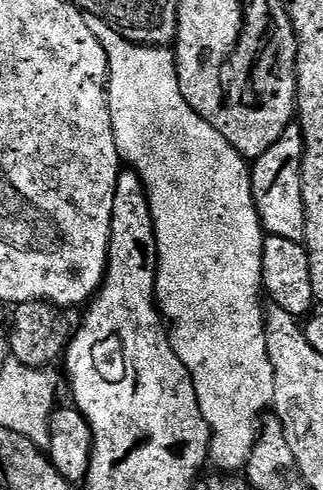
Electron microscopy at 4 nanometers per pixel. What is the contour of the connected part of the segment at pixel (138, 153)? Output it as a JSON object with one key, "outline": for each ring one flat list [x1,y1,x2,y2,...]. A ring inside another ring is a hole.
{"outline":[[94,16,86,17,85,20,87,27,91,29,91,34,95,34,95,38,99,38,99,46,103,46,103,50,107,54,107,62,109,63,109,83,107,87,109,89,109,109,111,110,111,126,115,134,115,146,119,150,122,161,132,171,139,174,139,178,145,187,145,197,149,199,149,209,151,210,153,229,157,239,157,290,155,299,162,317,167,321,169,340,173,343,175,354,179,358,179,362,183,362,183,366,187,366,187,370,191,374,195,394,199,402,199,410,209,427,208,463,210,465,214,464,217,470,225,474,240,473,240,468,242,471,248,465,253,443,258,438,259,421,262,419,261,411,264,408,268,409,273,402,273,367,271,366,271,360,267,358,265,314,263,303,261,304,261,300,263,301,261,267,263,266,263,246,265,245,267,233,262,228,261,219,255,210,255,198,251,194,251,178,249,177,250,165,245,157,237,153,235,146,231,146,231,142,227,142,227,138,223,138,223,134,219,134,219,130,215,130,215,126,211,126,211,122,203,119,190,106,187,98,183,98,179,78,177,77,177,57,169,48,146,48,144,44,132,44,130,40,120,36,114,28,107,26,107,22,103,22]]}

